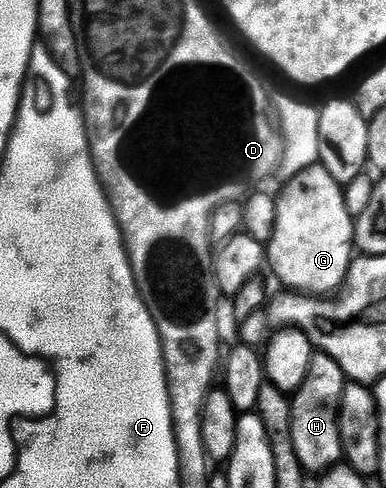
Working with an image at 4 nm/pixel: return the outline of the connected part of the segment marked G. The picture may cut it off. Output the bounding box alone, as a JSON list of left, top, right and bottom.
[267,166,355,298]

